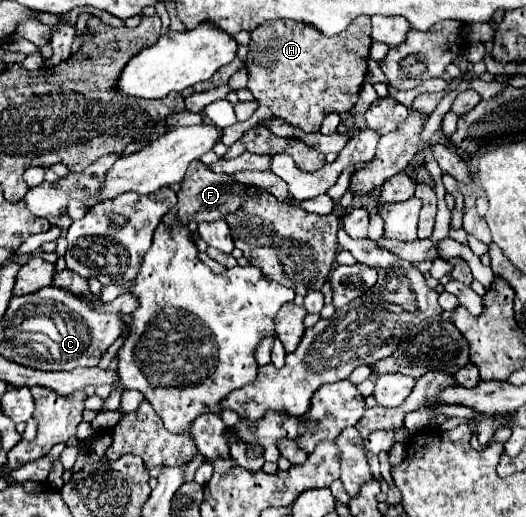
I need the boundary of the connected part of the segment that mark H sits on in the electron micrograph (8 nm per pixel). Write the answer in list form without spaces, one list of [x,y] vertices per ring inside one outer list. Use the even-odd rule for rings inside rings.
[[[357,17],[357,21],[335,37],[323,37],[317,29],[297,21],[265,21],[251,33],[247,71],[247,89],[255,95],[259,105],[271,109],[273,115],[285,119],[289,125],[305,133],[319,131],[321,121],[329,113],[349,111],[367,77],[371,43],[371,17]]]

